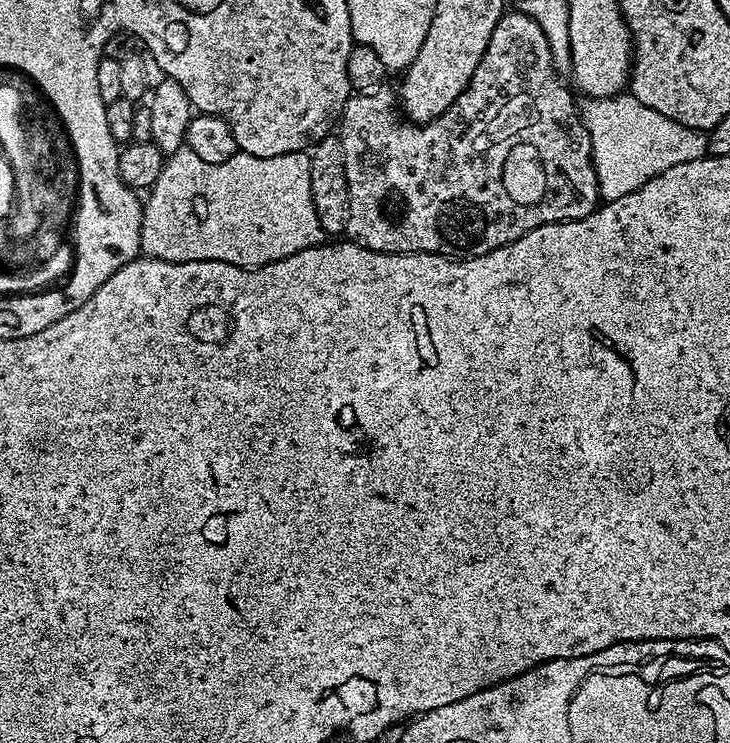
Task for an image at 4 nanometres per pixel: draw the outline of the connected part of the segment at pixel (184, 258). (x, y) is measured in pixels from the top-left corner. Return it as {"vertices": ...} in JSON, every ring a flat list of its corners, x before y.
{"vertices":[[187,146,177,150,164,161,158,182,143,201,144,217,140,250,145,257,166,262,198,262,217,260,239,268,261,268,275,260,290,258,298,250,313,248,326,234,314,208,314,194,310,192,311,155,307,151,291,152,274,158,254,158,237,151,221,164,202,162]]}

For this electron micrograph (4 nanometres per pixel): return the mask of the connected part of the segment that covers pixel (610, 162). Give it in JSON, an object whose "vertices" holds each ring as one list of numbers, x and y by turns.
{"vertices":[[631,94,588,98,583,102,582,115,590,134,601,201,622,198,646,186,650,178,658,178,658,174,666,174,666,170,682,166,682,162,702,160,707,153,708,137,701,129,682,126,682,122,642,106]]}

